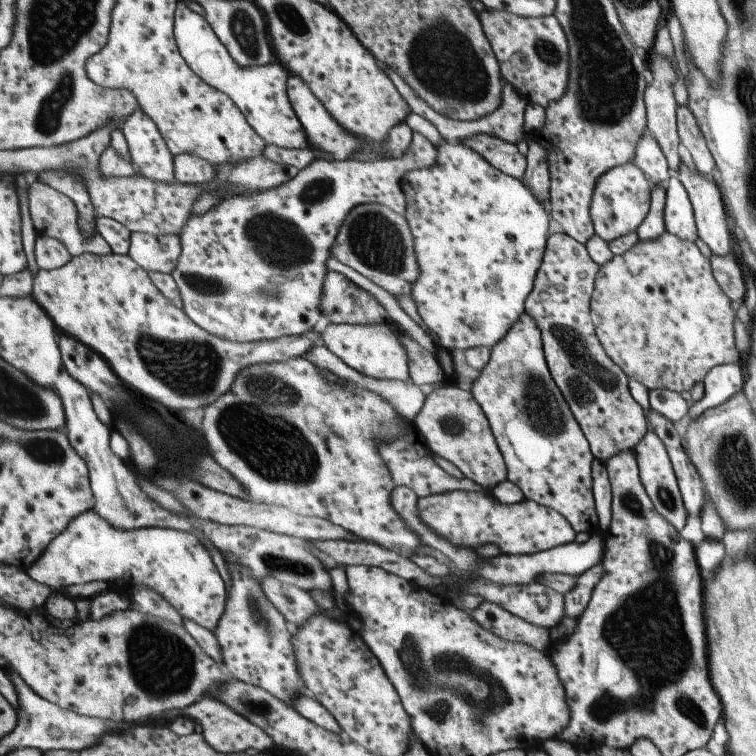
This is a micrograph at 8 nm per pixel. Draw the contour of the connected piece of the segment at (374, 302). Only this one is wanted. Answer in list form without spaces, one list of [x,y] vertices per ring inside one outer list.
[[[329,271],[321,298],[324,322],[333,324],[383,324],[392,322],[384,304],[345,273]]]

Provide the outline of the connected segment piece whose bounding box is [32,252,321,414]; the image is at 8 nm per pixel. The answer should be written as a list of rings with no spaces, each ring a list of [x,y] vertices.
[[[87,252],[73,257],[64,267],[53,270],[39,269],[34,277],[32,294],[54,320],[60,332],[88,345],[104,357],[113,366],[117,376],[121,376],[121,380],[125,380],[131,388],[139,390],[138,392],[145,397],[159,402],[175,414],[193,408],[206,408],[217,402],[231,390],[239,372],[249,366],[306,357],[313,350],[313,346],[321,342],[321,326],[301,336],[285,336],[277,340],[256,343],[238,343],[219,338],[202,329],[201,325],[195,324],[184,308],[175,306],[155,286],[149,271],[141,268],[131,255],[117,253],[99,255]]]

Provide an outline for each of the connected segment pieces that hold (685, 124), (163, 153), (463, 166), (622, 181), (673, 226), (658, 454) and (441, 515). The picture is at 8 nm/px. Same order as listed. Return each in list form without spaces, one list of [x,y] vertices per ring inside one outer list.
[[[679,105],[676,108],[676,132],[682,152],[686,155],[689,163],[705,180],[713,180],[710,175],[707,175],[713,170],[713,157],[705,144],[693,115],[686,105]]]
[[[137,109],[121,124],[131,160],[139,174],[161,184],[175,184],[174,156],[167,146],[155,120]]]
[[[441,137],[435,148],[439,152],[439,164],[433,168],[409,170],[402,183],[407,199],[405,218],[413,233],[421,268],[411,297],[423,324],[437,338],[435,342],[448,353],[455,348],[466,351],[475,346],[492,349],[521,320],[526,310],[526,300],[533,292],[544,263],[551,216],[521,178],[495,168],[469,145],[447,142]]]
[[[625,162],[621,166],[606,171],[605,175],[597,180],[590,211],[596,234],[607,243],[619,236],[625,236],[629,232],[635,232],[647,216],[650,205],[649,198],[650,184],[643,172],[633,162]]]
[[[677,177],[665,181],[665,202],[663,208],[663,226],[665,231],[677,238],[695,242],[696,226],[687,193]]]
[[[649,429],[649,432],[644,434],[644,438],[641,439],[641,442],[636,444],[633,452],[635,453],[636,464],[639,466],[641,484],[645,490],[645,494],[649,496],[653,508],[656,508],[656,511],[660,513],[675,530],[681,530],[685,524],[686,512],[685,508],[683,508],[676,478],[664,443],[656,433]]]
[[[454,490],[427,498],[419,497],[419,516],[429,528],[433,528],[439,536],[443,536],[455,546],[476,549],[485,544],[495,544],[501,548],[502,553],[509,556],[537,554],[569,544],[577,538],[577,531],[573,525],[565,515],[553,508],[533,500],[519,504],[501,504],[491,491],[485,494]]]

